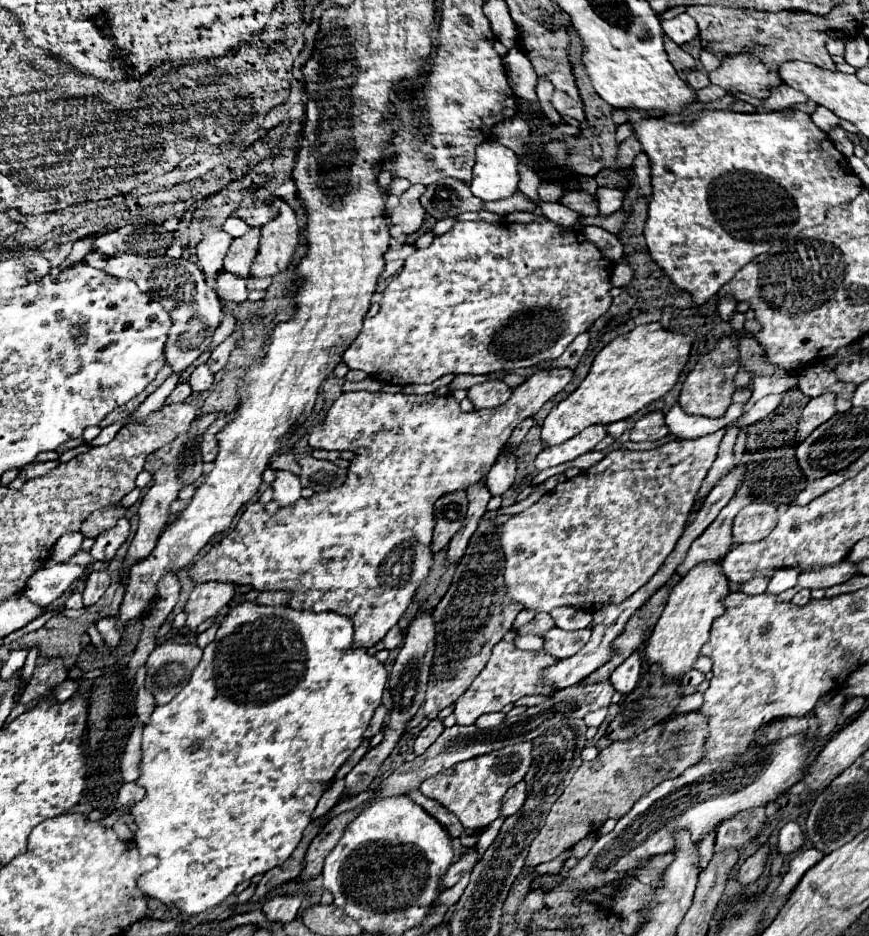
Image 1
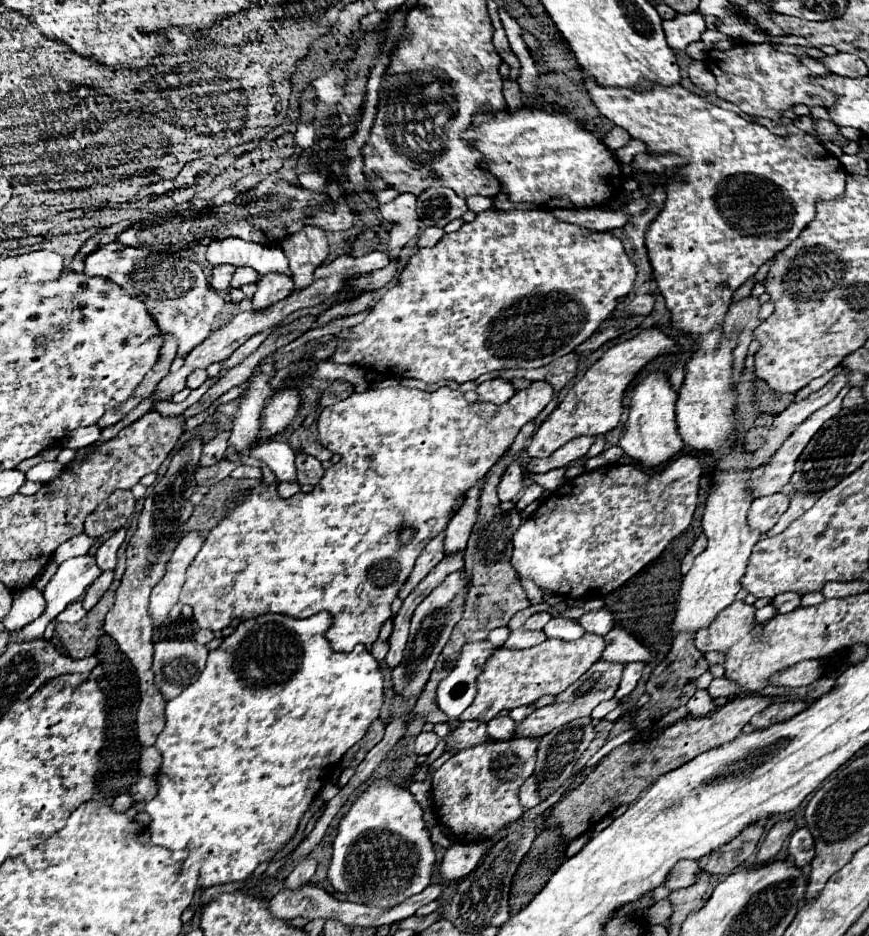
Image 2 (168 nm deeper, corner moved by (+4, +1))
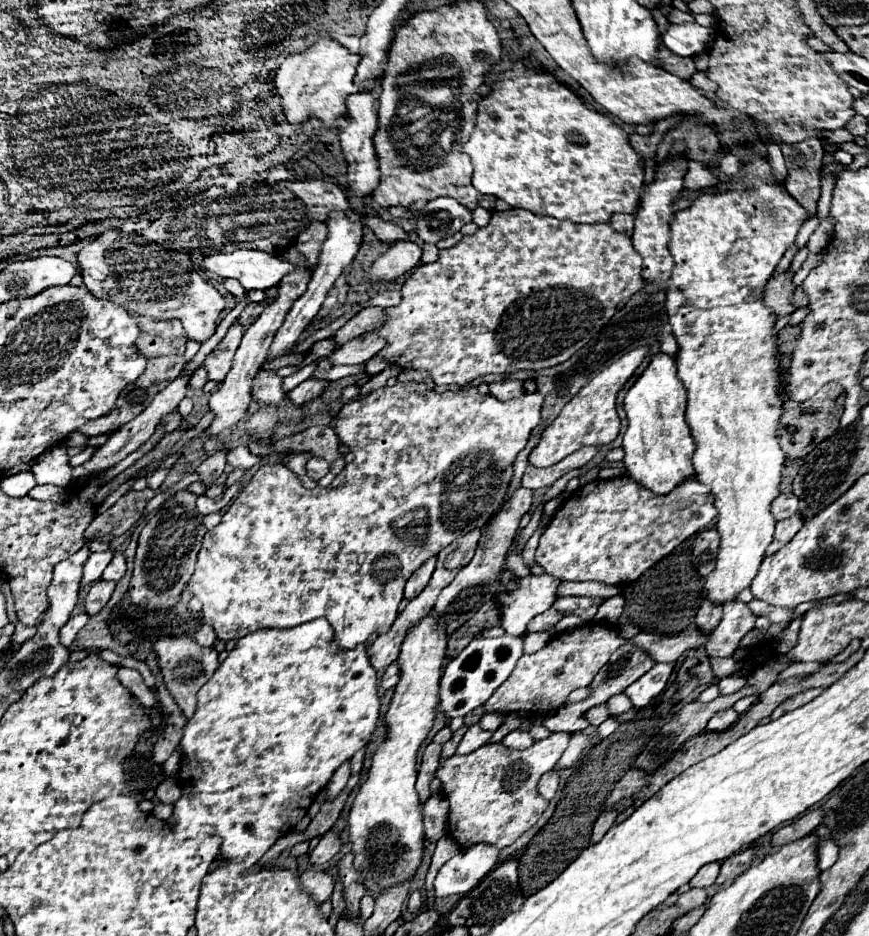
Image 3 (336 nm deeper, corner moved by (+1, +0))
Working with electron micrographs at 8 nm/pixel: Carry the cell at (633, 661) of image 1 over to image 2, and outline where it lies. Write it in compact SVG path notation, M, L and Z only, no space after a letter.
M629 663L629 665L625 667L621 685L619 685L617 693L615 693L617 699L627 697L627 695L637 687L637 683L639 683L639 679L641 679L641 673L643 673L643 667L645 667L645 663Z

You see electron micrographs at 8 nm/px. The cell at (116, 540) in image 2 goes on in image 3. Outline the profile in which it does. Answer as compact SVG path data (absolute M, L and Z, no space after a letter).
M114 552L114 558L112 558L110 564L106 566L102 578L104 578L104 580L114 580L114 582L118 582L124 572L126 572L126 560L124 560L124 556L122 556L120 552Z

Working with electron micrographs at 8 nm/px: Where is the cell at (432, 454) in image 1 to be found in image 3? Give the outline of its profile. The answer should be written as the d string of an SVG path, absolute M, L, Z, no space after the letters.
M396 382L390 388L380 388L364 398L344 404L336 414L334 432L340 438L340 442L350 448L354 460L346 464L346 468L332 480L330 486L326 488L316 486L314 490L306 490L284 464L264 464L254 472L254 476L244 484L242 492L226 508L222 522L204 538L196 570L190 582L186 584L186 588L194 594L194 598L202 602L204 624L212 626L220 640L238 640L258 628L292 628L302 622L314 620L316 616L322 616L334 628L334 640L344 650L356 648L358 644L366 642L372 634L384 634L386 630L390 630L392 622L398 616L398 604L402 600L404 584L414 574L414 570L418 570L426 562L426 558L438 554L458 536L470 532L472 528L482 528L490 520L490 516L500 508L500 504L506 498L506 488L512 476L512 462L516 454L522 450L522 446L526 446L532 428L540 424L540 410L542 410L542 394L538 392L532 394L526 392L516 400L498 402L490 394L482 396L476 388L460 390L458 394L452 390L438 394L434 390L428 390L426 384L420 382L404 382L404 384Z

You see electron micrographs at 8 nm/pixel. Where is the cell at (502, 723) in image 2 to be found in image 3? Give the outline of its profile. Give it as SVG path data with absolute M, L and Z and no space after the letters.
M512 730L512 732L506 734L504 740L502 740L504 746L508 746L508 748L518 748L518 750L528 748L532 742L534 742L532 736L530 736L528 732L522 732L522 730Z

